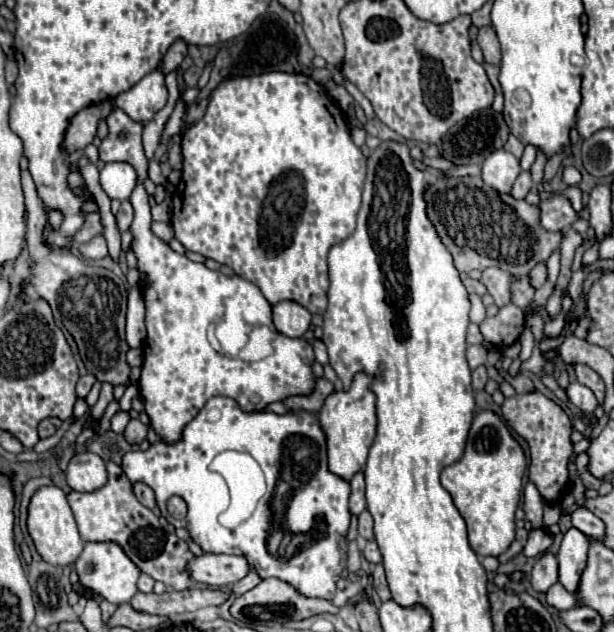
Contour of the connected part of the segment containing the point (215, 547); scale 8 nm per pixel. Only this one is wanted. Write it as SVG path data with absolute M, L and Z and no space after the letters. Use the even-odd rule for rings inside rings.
M212 397L184 427L178 443L168 445L158 441L150 445L148 451L130 451L124 455L122 469L132 483L142 481L154 491L156 503L168 521L172 521L172 517L166 511L166 499L180 495L188 503L188 515L172 523L188 529L192 541L206 553L242 555L262 579L282 579L306 597L334 597L336 581L346 565L344 537L350 525L350 485L328 471L326 441L316 415L304 411L288 415L270 411L244 413L234 399ZM226 449L254 455L268 483L268 491L254 515L236 529L222 527L218 519L202 507L202 475L206 475L210 459Z

